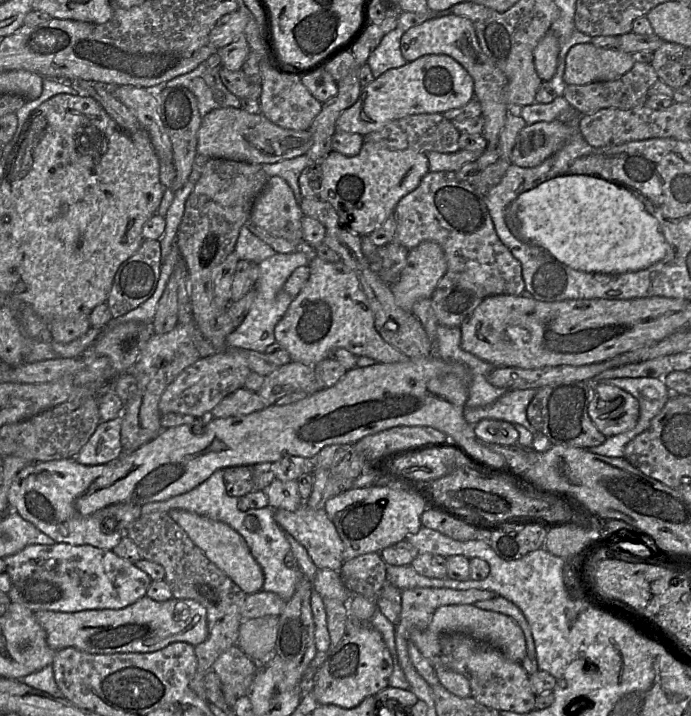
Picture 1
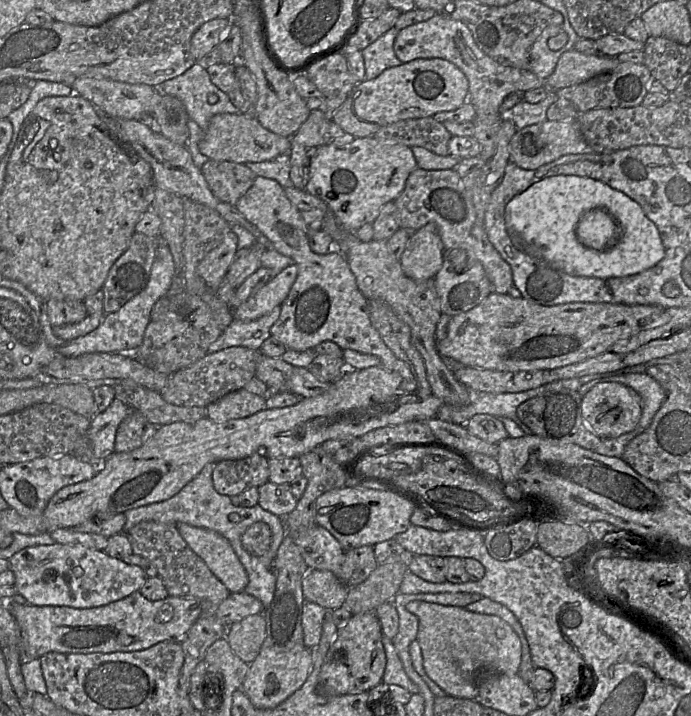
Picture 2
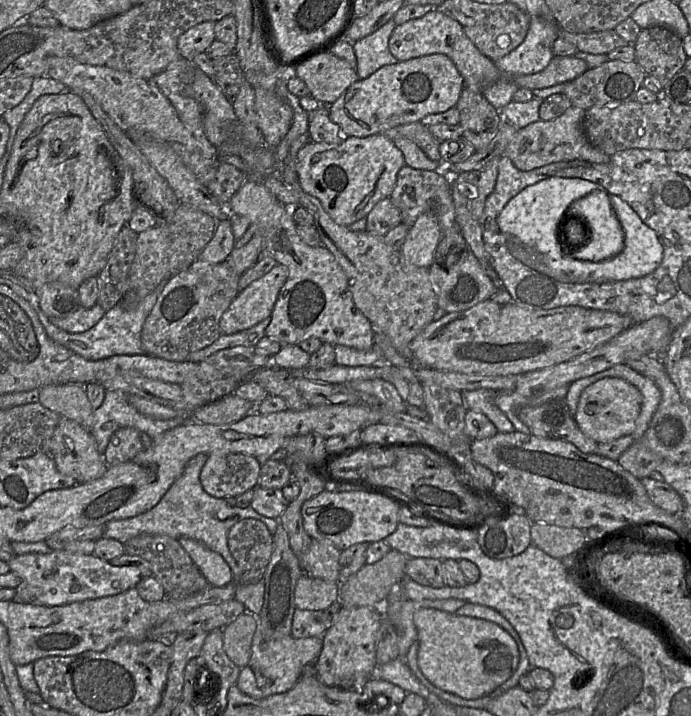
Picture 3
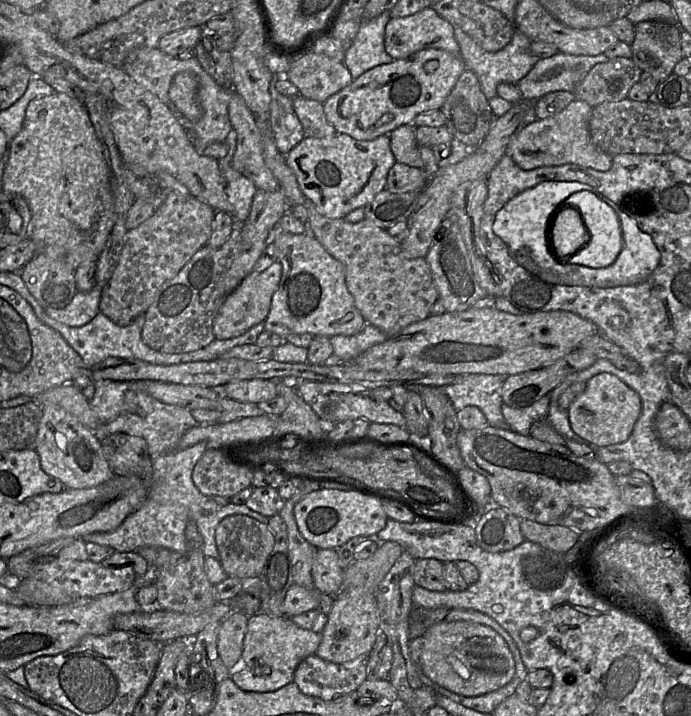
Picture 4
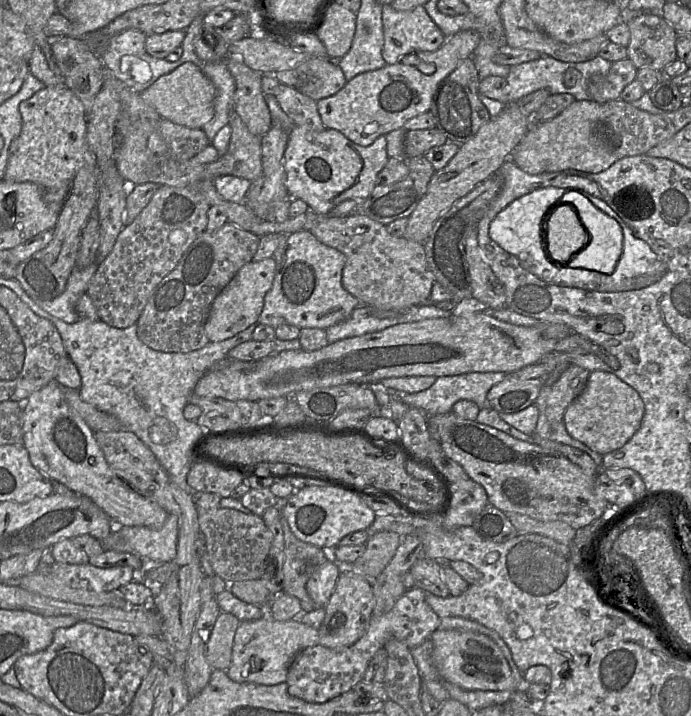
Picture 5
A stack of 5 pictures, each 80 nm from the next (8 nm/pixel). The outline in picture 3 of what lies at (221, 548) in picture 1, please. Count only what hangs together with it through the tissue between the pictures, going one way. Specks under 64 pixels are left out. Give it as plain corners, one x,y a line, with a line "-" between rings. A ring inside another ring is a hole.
181,537
179,542
205,576
209,585
222,587
234,580
230,566
219,553
188,537

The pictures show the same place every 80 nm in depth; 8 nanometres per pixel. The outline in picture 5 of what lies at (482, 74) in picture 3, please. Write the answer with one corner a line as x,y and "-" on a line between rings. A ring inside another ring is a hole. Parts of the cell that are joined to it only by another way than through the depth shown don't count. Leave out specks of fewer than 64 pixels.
382,5
382,24
382,57
388,65
415,52
437,50
447,40
423,6
398,11

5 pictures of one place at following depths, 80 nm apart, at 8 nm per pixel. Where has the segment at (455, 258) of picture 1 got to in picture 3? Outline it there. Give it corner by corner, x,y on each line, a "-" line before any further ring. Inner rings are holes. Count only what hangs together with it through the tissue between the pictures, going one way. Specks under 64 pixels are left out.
407,165
403,166
390,196
393,204
400,210
402,222
411,226
417,218
427,212
431,212
438,218
442,234
456,226
454,204
451,196
451,185
435,171
414,169

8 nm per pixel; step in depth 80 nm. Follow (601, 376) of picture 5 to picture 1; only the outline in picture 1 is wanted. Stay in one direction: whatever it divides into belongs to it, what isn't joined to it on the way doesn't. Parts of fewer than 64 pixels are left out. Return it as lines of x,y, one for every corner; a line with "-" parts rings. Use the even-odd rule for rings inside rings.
595,384
588,415
606,438
634,428
639,414
639,402
631,393
617,386

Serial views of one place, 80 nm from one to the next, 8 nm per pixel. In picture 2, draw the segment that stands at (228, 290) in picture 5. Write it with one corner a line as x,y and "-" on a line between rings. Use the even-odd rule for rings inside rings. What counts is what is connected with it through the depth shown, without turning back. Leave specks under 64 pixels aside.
293,264
273,276
245,302
233,309
234,319
252,321
269,314
287,298
297,274
298,268

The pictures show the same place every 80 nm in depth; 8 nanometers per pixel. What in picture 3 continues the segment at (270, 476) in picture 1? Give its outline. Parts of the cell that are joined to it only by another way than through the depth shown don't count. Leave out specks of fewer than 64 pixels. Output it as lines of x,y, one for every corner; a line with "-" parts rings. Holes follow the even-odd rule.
212,452
201,470
200,482
213,497
237,497
258,486
261,466
253,456

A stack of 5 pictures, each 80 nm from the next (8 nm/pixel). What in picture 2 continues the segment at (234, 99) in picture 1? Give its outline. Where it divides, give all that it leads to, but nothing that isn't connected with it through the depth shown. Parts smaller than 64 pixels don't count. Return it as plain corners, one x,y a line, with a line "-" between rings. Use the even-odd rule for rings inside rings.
195,63
185,73
156,86
162,95
180,99
191,120
205,132
211,118
220,113
238,114
240,110
228,95
214,85
207,69

